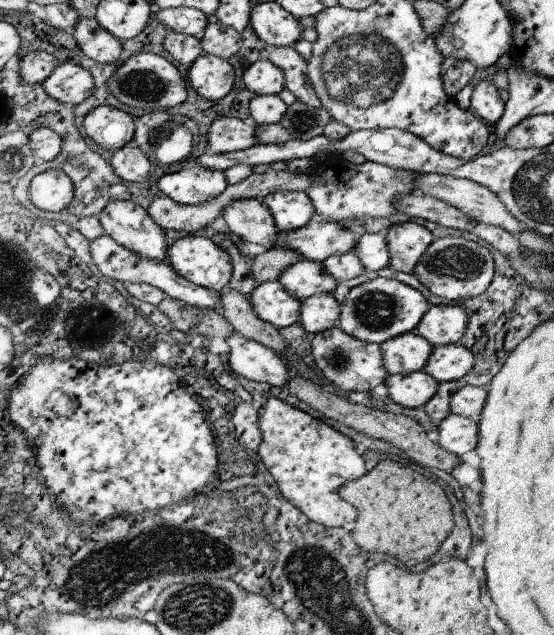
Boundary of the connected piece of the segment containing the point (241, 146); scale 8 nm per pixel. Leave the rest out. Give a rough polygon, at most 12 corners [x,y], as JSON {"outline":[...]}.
{"outline":[[219,116],[207,134],[207,152],[226,154],[259,144],[256,126]]}

